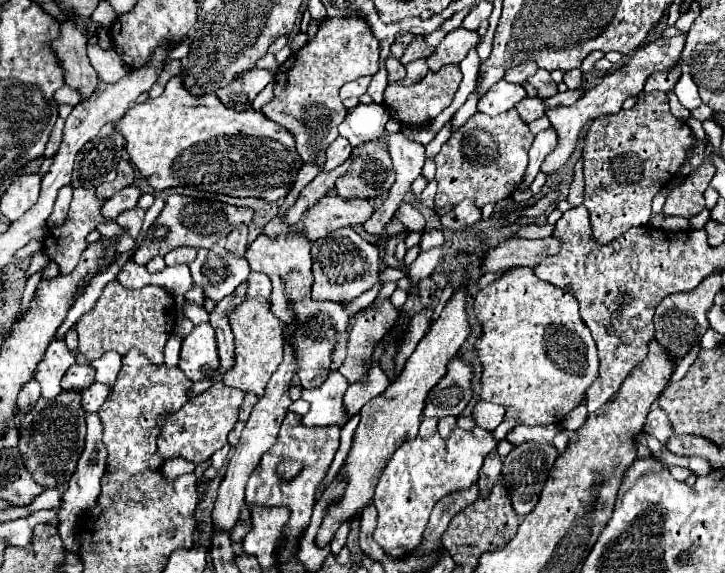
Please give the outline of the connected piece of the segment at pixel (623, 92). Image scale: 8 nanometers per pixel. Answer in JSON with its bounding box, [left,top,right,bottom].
[540,34,686,176]

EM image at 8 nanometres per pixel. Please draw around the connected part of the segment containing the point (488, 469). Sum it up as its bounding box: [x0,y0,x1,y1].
[478,450,502,498]

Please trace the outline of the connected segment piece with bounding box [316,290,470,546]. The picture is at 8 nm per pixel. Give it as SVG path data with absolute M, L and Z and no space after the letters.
M458 290L448 300L440 318L432 323L429 331L406 360L398 379L394 381L394 384L389 384L384 394L380 394L380 402L378 398L374 398L362 406L360 424L356 428L354 442L346 458L346 464L342 468L342 472L346 474L348 486L346 486L342 500L330 506L330 510L326 512L322 526L318 530L318 536L316 536L318 546L328 544L334 532L340 528L340 524L356 516L356 512L360 512L372 500L372 492L380 480L384 464L388 464L388 460L392 458L392 452L400 448L404 440L412 440L416 436L418 426L422 422L422 408L424 408L428 390L444 376L448 360L458 352L458 348L464 344L464 340L470 334L468 316L466 316L466 300L464 300L462 290Z

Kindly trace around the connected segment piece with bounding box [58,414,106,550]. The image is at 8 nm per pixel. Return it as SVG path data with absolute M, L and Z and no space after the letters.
M88 414L86 416L86 424L88 424L88 434L86 434L86 446L84 446L84 452L78 460L78 466L76 466L76 472L72 474L72 478L68 480L68 488L62 496L62 506L60 506L60 536L64 540L64 548L66 550L72 550L74 548L74 538L70 538L70 532L76 528L76 522L78 522L78 514L82 514L86 508L92 508L96 506L96 500L100 496L100 490L102 490L102 478L104 478L104 472L106 472L106 452L104 452L104 444L100 440L100 418L98 414Z

